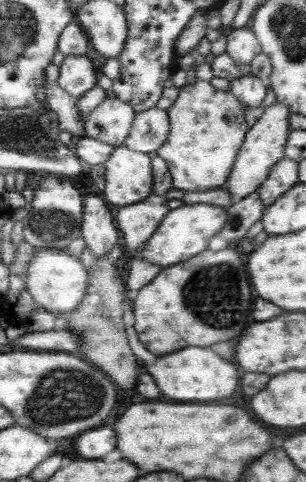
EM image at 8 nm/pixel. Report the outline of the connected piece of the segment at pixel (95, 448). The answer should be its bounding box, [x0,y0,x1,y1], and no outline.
[74,427,114,460]

